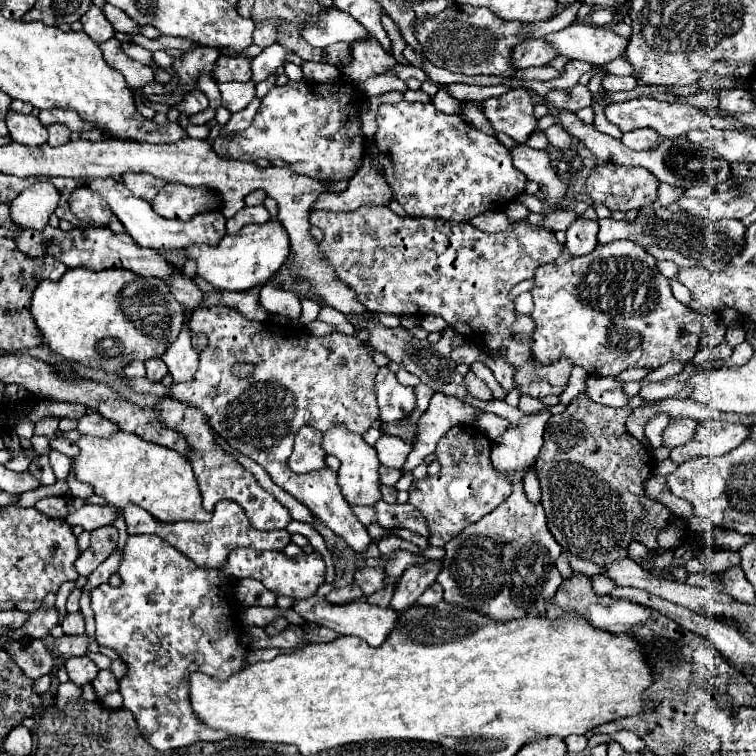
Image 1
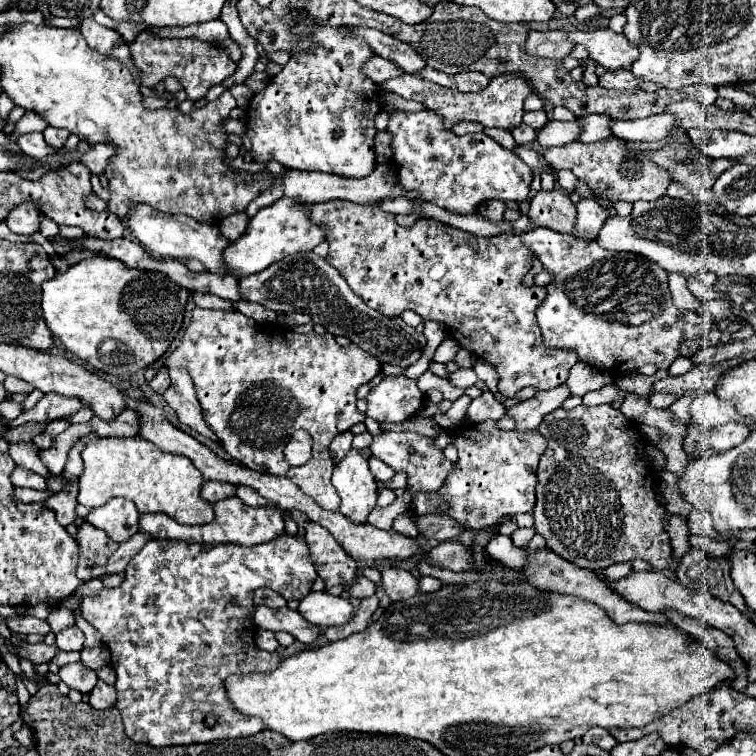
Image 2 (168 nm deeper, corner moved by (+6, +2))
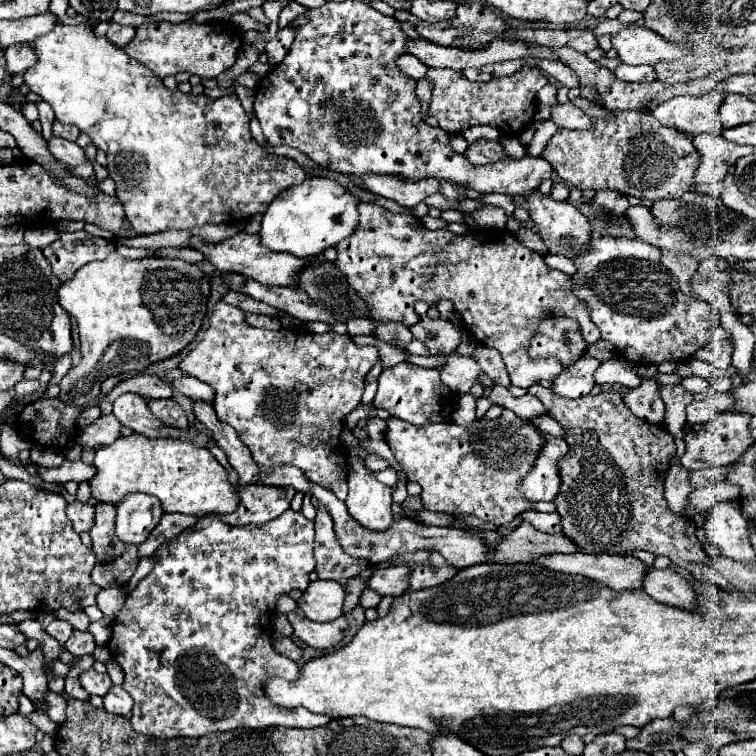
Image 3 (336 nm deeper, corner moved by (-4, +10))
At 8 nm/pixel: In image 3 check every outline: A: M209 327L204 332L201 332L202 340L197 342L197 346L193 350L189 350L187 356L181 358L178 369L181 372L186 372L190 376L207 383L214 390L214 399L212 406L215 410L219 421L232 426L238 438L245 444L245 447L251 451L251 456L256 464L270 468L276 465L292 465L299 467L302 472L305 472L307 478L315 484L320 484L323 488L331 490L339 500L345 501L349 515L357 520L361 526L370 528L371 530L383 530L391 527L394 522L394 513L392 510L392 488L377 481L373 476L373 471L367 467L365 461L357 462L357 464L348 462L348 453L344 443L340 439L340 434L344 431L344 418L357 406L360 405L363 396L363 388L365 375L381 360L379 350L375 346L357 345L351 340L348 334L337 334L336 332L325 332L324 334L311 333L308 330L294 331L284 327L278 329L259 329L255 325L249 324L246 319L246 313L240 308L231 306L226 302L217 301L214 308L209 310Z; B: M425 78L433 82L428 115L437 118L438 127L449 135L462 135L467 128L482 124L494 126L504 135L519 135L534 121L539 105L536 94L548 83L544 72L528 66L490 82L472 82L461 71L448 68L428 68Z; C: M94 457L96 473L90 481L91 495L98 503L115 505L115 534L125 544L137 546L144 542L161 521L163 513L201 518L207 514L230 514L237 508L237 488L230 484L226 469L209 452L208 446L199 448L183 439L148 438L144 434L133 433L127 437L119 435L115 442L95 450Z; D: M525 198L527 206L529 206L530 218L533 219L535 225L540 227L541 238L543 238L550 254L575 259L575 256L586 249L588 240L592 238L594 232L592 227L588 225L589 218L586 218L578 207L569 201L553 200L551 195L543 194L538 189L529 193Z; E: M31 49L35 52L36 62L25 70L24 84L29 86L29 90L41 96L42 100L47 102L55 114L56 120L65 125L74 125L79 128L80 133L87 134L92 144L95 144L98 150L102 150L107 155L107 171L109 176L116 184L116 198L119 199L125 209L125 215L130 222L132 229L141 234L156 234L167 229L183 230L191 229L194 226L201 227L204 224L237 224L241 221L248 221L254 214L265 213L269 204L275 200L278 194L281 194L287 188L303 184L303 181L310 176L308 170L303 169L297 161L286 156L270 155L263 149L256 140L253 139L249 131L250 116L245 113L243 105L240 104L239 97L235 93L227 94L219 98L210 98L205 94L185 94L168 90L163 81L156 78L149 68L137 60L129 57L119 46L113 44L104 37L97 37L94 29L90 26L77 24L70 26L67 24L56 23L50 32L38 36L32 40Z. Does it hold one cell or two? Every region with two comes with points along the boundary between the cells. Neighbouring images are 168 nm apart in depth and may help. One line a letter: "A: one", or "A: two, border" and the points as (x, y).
A: two, border (348, 462), (346, 476), (347, 494), (344, 500)
B: one
C: two, border (114, 504), (125, 493), (139, 491), (156, 498), (159, 501), (159, 507), (164, 512)
D: one
E: one

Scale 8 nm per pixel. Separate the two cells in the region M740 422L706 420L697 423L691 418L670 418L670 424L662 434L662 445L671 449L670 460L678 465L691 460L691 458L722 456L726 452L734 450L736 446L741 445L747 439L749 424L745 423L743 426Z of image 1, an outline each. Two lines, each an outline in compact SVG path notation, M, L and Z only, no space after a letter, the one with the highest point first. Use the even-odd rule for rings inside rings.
M670 418L670 424L662 434L662 445L670 449L683 446L695 435L697 425L691 418Z
M706 420L698 423L695 435L683 446L671 449L670 460L681 465L691 458L722 456L747 439L749 424Z

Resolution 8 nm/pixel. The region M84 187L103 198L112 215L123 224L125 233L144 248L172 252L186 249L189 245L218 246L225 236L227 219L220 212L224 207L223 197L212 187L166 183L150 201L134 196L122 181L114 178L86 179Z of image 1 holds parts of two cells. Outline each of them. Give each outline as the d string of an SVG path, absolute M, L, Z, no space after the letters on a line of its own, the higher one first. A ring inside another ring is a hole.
M114 178L86 179L84 187L103 198L107 207L111 209L112 215L115 215L123 224L125 233L129 234L136 244L144 248L172 252L174 249L177 251L186 249L186 246L189 245L218 246L220 240L225 236L227 219L223 217L220 210L202 212L186 221L168 219L156 214L150 201L134 196L122 181L114 180Z
M166 183L150 203L159 216L184 221L191 220L202 212L224 207L223 197L214 188L191 187L178 183Z

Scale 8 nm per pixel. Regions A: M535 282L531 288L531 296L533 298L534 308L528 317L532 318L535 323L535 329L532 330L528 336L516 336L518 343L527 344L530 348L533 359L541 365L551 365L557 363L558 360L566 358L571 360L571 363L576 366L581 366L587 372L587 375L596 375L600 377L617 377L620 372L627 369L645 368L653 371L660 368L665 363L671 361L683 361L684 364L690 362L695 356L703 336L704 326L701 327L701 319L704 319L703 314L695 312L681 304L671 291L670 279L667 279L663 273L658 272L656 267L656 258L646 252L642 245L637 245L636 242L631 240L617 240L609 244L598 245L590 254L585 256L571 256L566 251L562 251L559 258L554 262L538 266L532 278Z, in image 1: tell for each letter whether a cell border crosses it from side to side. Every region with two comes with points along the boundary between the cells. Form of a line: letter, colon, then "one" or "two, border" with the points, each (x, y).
A: one

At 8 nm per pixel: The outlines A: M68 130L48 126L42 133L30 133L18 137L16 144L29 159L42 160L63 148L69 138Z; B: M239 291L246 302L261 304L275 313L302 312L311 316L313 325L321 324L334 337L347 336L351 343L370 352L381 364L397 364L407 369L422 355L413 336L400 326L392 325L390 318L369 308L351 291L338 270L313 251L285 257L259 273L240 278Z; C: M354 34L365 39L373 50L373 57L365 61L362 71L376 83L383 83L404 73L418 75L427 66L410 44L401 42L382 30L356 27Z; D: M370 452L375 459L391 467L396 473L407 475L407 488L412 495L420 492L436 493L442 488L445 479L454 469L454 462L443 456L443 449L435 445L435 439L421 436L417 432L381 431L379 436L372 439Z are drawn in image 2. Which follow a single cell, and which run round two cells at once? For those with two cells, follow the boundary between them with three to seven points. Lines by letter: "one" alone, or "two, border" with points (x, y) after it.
A: two, border (42, 132), (44, 140), (57, 149)
B: one
C: two, border (374, 55), (381, 55), (391, 60), (404, 72)
D: one

